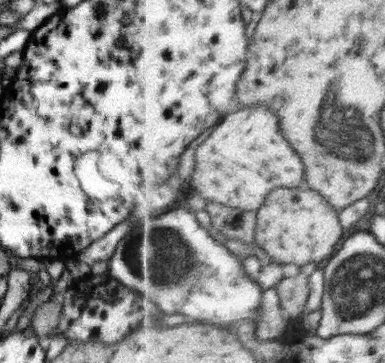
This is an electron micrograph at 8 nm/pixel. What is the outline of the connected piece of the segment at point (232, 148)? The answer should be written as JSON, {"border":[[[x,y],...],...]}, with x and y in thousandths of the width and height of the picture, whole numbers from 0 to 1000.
{"border":[[[652,287],[642,300],[597,309],[553,372],[512,410],[512,460],[501,504],[512,526],[564,559],[668,581],[694,537],[719,515],[795,512],[792,455],[782,427],[735,377],[725,317],[688,289]]]}

